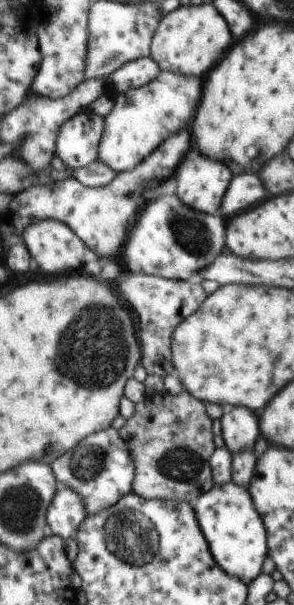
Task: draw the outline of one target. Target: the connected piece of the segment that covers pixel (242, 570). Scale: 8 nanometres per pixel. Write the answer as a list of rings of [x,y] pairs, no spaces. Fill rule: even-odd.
[[[233,481],[214,484],[213,488],[196,498],[192,505],[199,528],[221,570],[246,584],[253,582],[262,573],[263,560],[268,556],[268,546],[266,528],[250,492]]]

